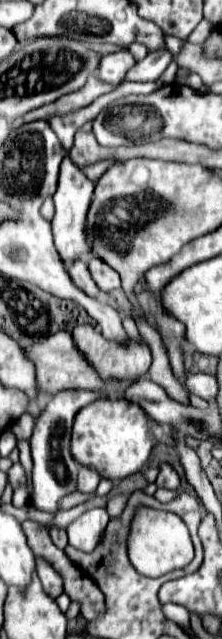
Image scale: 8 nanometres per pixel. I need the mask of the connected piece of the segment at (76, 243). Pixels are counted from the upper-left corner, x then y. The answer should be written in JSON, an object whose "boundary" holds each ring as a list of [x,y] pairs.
{"boundary":[[[65,156],[60,165],[59,186],[57,186],[57,192],[53,194],[55,216],[53,216],[51,224],[53,224],[55,248],[57,248],[57,252],[61,254],[61,260],[63,260],[67,266],[75,260],[75,256],[79,256],[79,254],[89,254],[87,240],[85,240],[83,220],[85,220],[87,208],[89,208],[89,204],[91,204],[93,188],[95,188],[95,182],[91,182],[91,180],[83,174],[83,170],[81,170],[79,166],[75,166],[69,156]]]}

